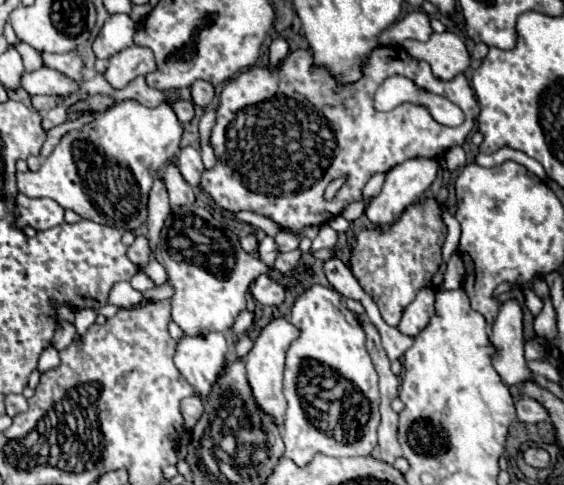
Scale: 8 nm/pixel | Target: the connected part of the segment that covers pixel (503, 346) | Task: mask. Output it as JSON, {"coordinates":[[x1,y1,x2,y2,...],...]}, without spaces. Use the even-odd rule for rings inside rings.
{"coordinates":[[508,300,500,306,500,312,490,330,496,356,492,360,494,370,506,386,522,386,524,382,536,382,536,376,528,368,524,358,522,338,522,308,516,300]]}

